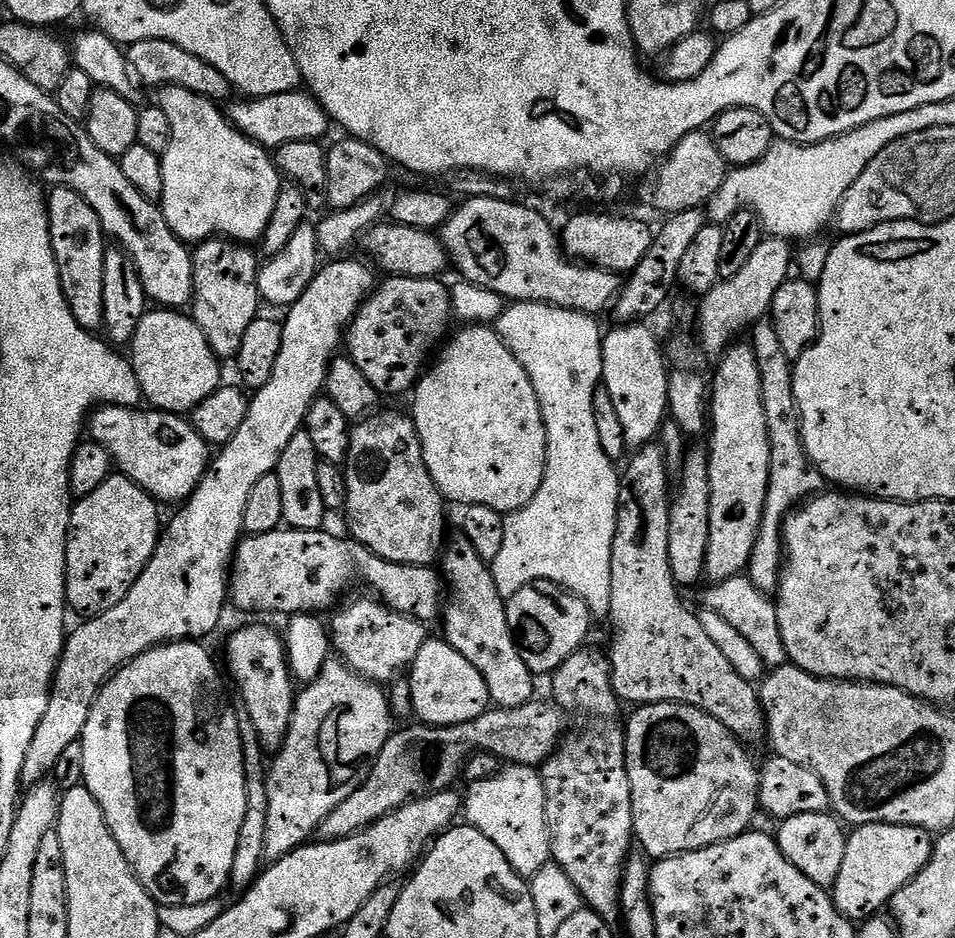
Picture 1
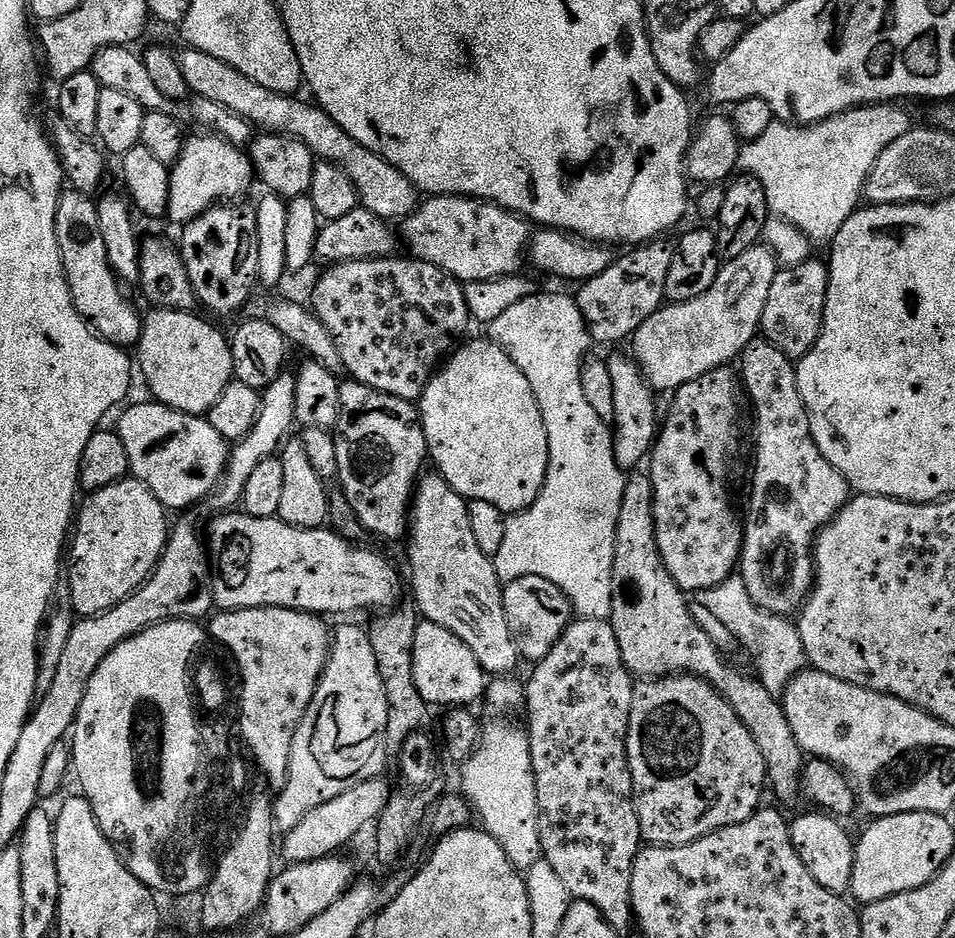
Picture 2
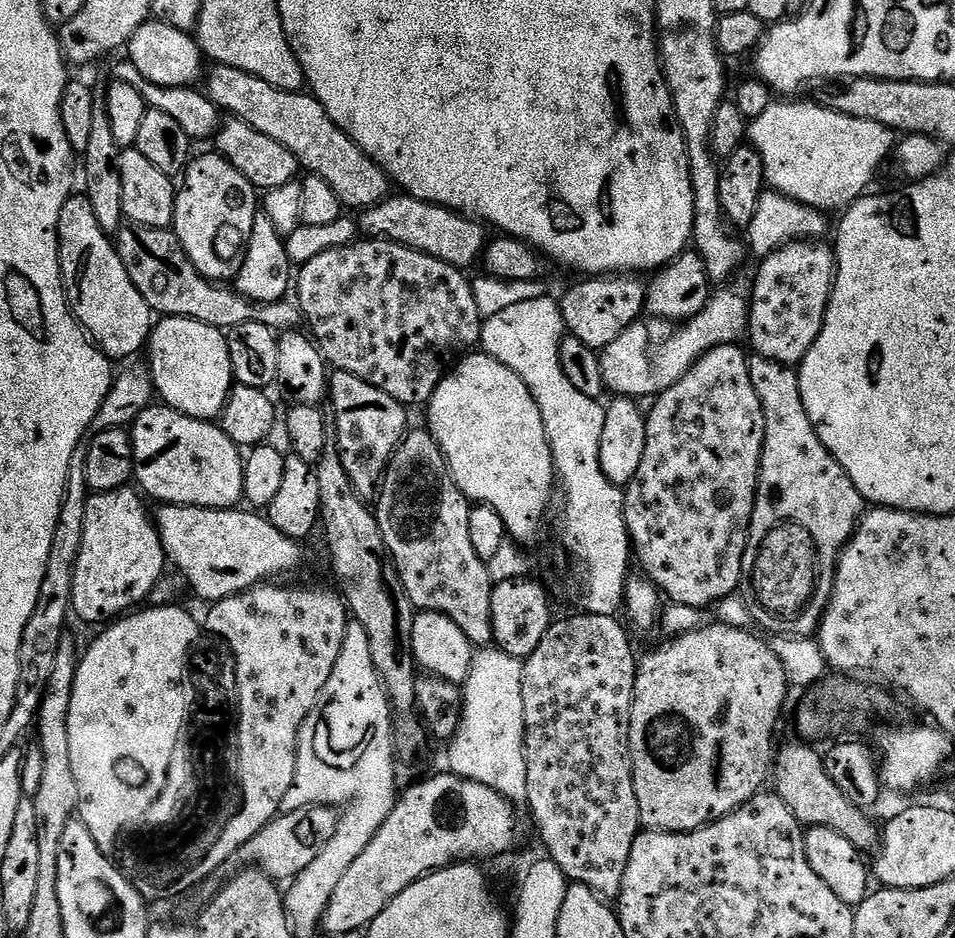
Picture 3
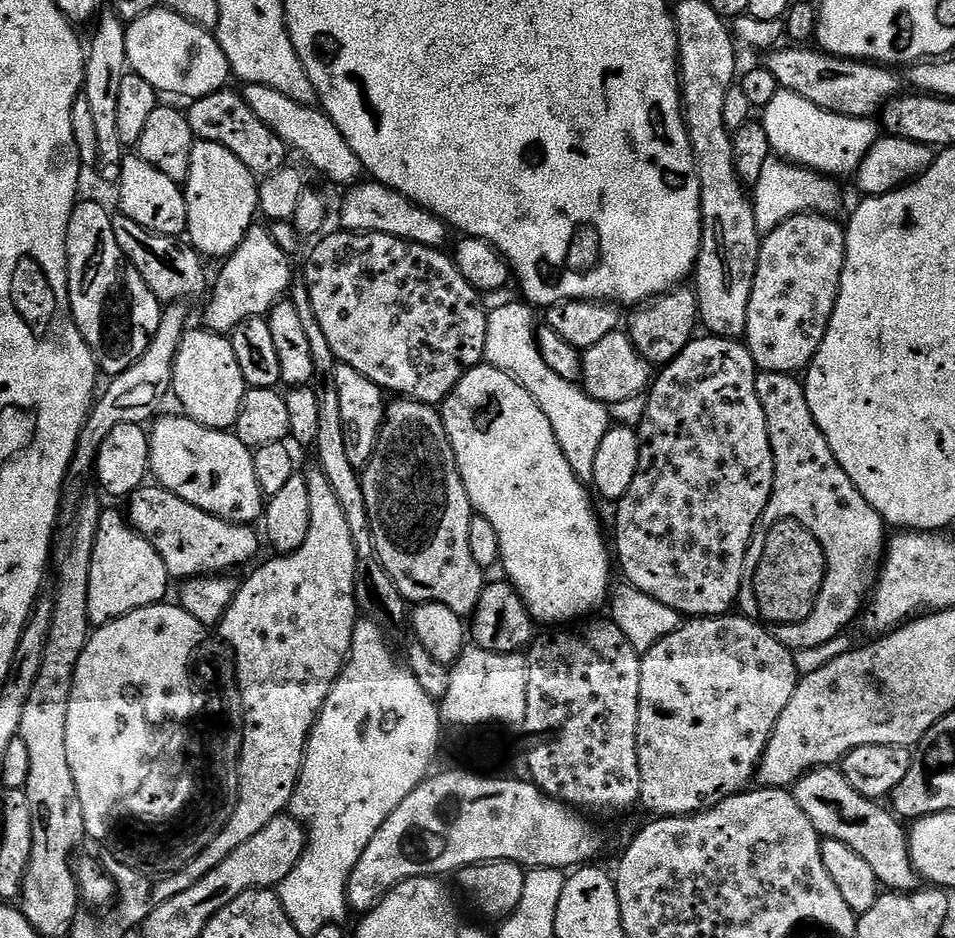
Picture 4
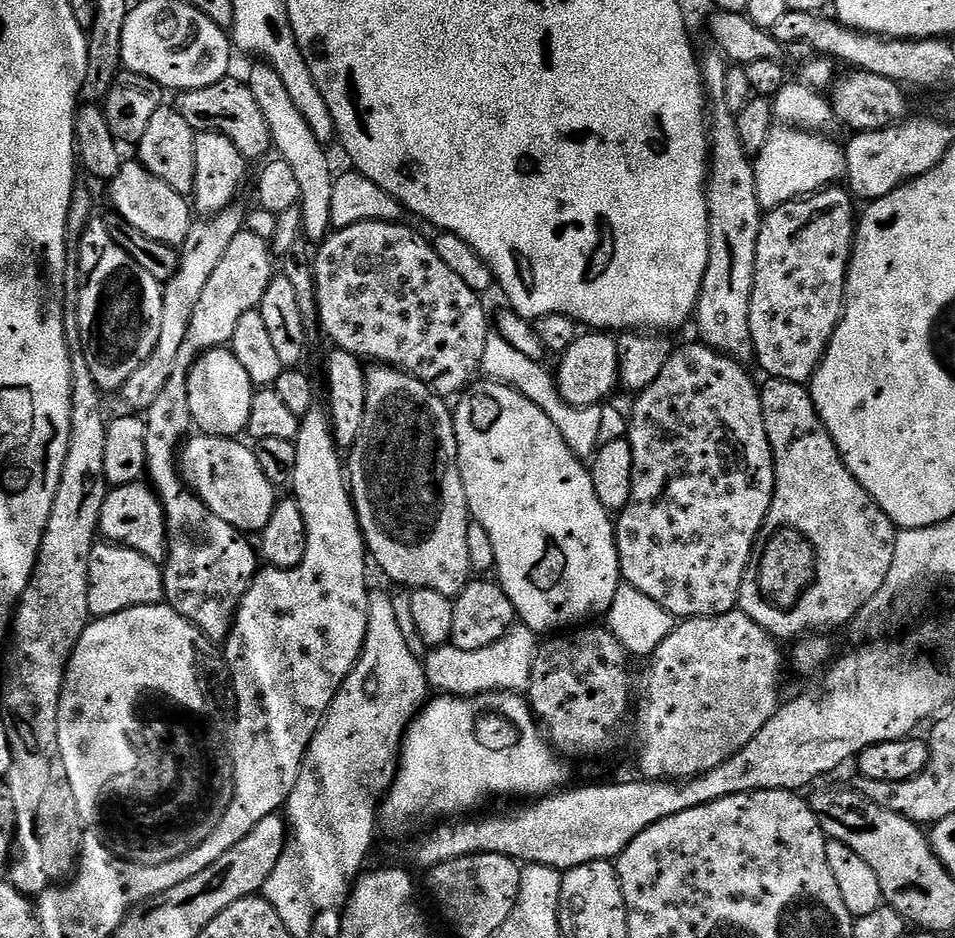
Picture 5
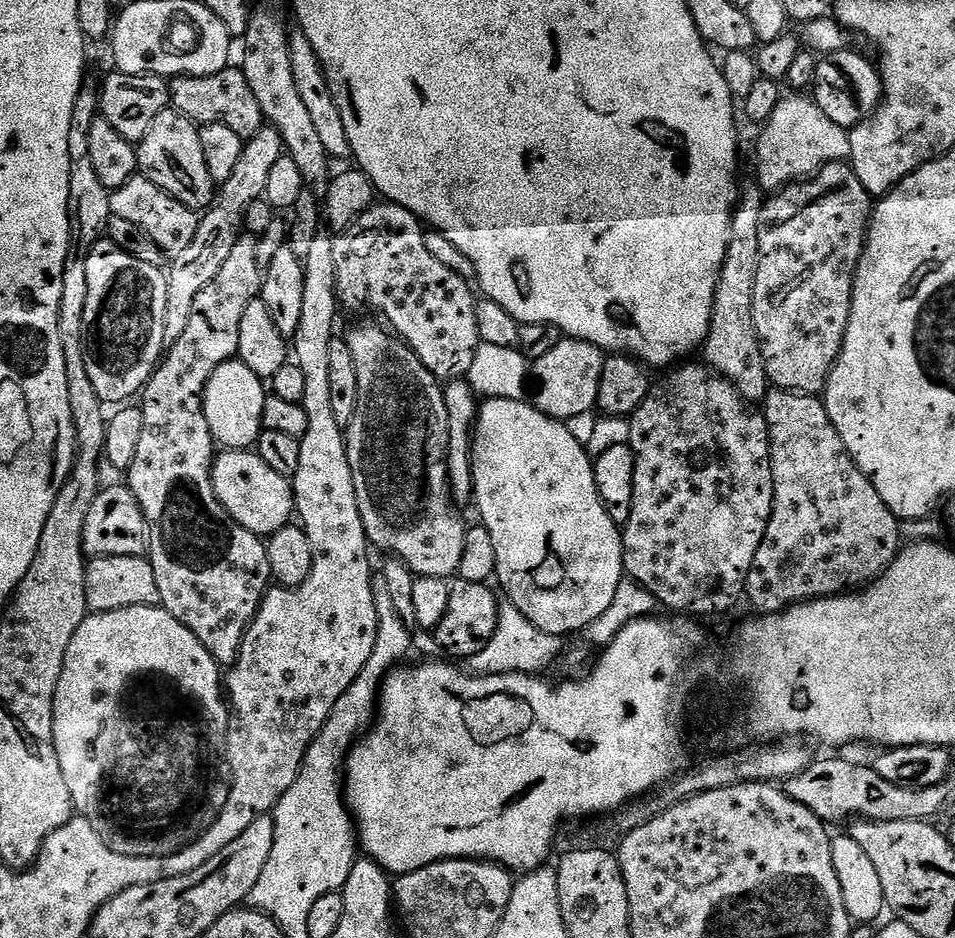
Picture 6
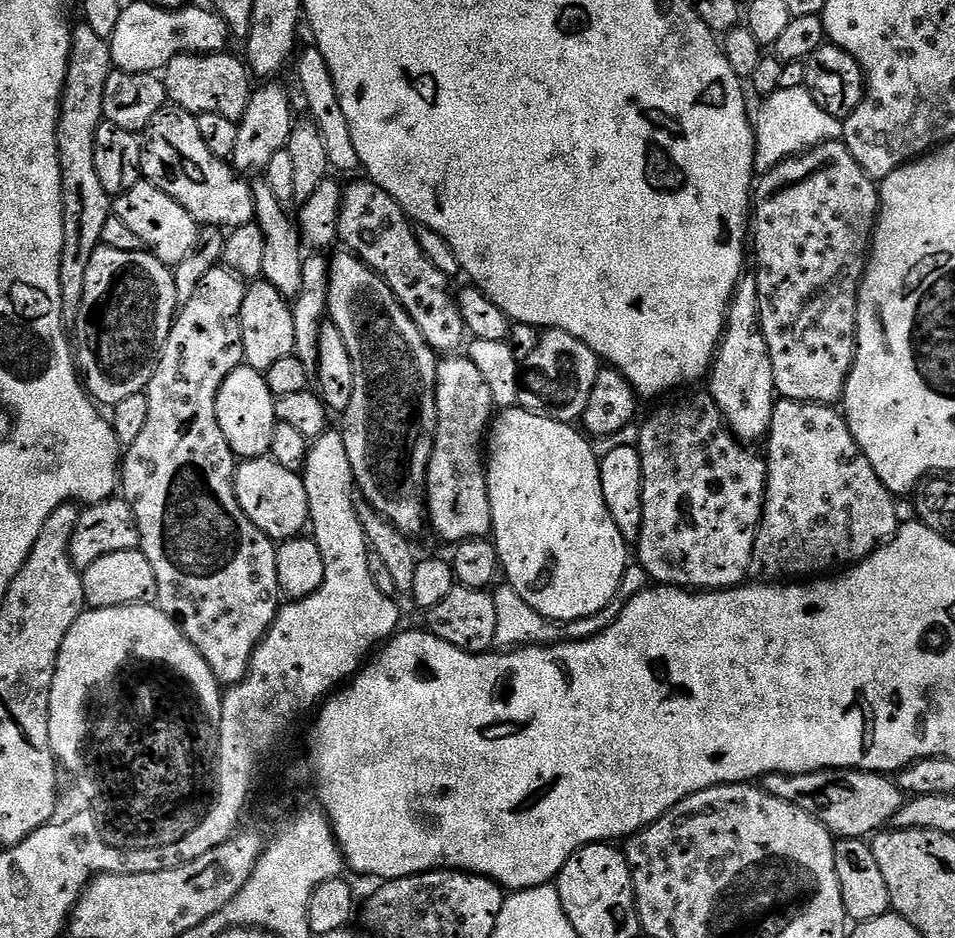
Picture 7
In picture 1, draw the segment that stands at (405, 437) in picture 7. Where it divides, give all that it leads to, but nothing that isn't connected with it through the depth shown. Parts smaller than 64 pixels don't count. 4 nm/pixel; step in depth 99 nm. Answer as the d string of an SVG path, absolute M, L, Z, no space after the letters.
M456 534L453 540L451 537L447 541L438 568L442 573L445 585L450 589L450 595L442 608L442 621L444 620L443 639L447 640L450 646L454 646L454 650L458 650L458 654L462 654L462 658L466 658L466 662L470 662L474 666L474 670L478 670L478 674L482 674L482 678L486 682L489 701L495 707L517 708L528 703L534 696L534 692L532 692L534 673L526 666L526 662L522 662L522 654L518 650L510 630L508 605L505 597L498 594L498 586L494 586L489 561L478 558L474 546L470 546L467 538L462 534Z

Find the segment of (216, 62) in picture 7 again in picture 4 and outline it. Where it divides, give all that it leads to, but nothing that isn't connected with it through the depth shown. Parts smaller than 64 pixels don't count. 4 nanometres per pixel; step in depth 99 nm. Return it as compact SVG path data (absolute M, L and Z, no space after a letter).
M221 90L212 92L208 96L197 96L186 108L186 115L190 122L190 130L196 140L218 142L218 146L226 146L242 166L250 169L257 178L268 176L279 168L285 167L287 156L290 156L288 145L270 130L250 106L246 106L243 95L239 91L228 92Z

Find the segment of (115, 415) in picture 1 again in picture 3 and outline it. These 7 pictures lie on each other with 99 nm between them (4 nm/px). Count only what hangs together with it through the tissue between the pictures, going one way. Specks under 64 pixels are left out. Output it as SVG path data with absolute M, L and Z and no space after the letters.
M153 406L138 414L130 426L130 435L136 463L134 480L145 497L153 496L160 504L183 504L195 508L236 508L244 500L245 457L234 441L215 423L195 420L177 408Z

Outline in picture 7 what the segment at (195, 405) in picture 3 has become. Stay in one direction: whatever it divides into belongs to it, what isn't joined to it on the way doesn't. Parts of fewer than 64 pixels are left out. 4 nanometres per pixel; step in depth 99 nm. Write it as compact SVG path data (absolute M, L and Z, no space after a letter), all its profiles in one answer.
M241 366L224 379L216 403L218 426L222 426L222 434L226 434L226 442L237 458L258 460L271 453L278 423L276 402L277 397L273 396L263 372Z

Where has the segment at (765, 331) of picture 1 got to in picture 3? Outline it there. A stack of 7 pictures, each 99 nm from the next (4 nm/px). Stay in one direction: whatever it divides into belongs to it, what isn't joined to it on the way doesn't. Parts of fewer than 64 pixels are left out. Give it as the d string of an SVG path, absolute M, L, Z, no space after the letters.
M755 354L748 356L748 365L750 383L758 393L758 402L762 402L766 430L748 544L741 562L738 595L744 601L751 619L756 624L760 623L769 634L777 637L811 637L819 629L820 620L828 609L840 551L855 534L860 517L866 511L866 501L854 482L850 482L846 470L842 470L830 450L822 446L822 438L818 438L810 422L810 414L806 414L806 406L802 406L799 371Z

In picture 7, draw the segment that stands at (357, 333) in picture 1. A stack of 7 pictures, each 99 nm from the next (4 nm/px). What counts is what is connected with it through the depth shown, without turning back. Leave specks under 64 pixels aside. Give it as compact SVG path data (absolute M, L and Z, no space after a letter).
M359 178L343 189L344 200L340 203L339 243L366 266L370 266L390 286L400 305L410 314L414 326L432 351L437 354L456 354L465 347L466 329L460 306L454 292L448 289L450 278L422 254L418 246L413 221L382 190L367 178Z

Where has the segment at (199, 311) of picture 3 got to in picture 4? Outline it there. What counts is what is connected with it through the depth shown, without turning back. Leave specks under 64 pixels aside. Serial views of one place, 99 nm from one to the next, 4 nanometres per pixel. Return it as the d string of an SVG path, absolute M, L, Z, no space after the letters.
M123 214L113 215L112 225L114 238L118 238L118 246L122 246L122 254L132 263L134 270L142 274L142 282L150 286L154 298L158 298L161 305L167 306L196 300L209 291L210 276L204 273L205 261L191 243L181 242L175 236L154 234L138 226L134 218L126 218Z

